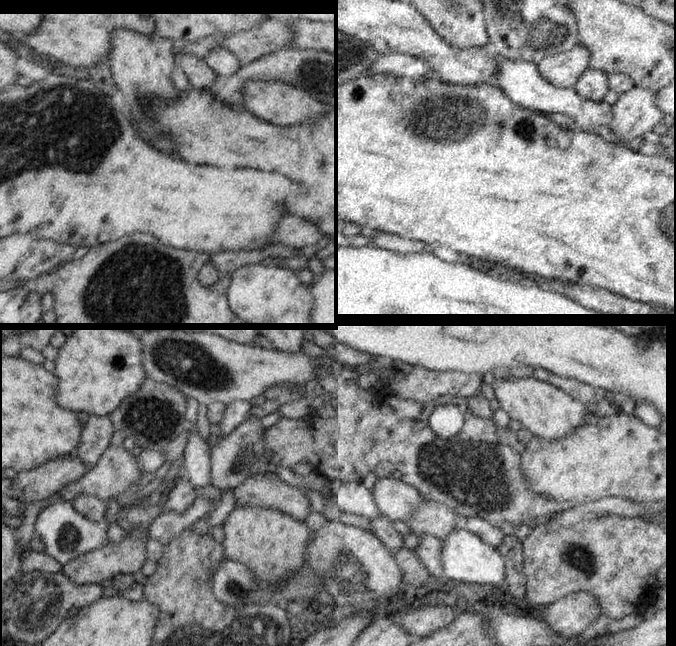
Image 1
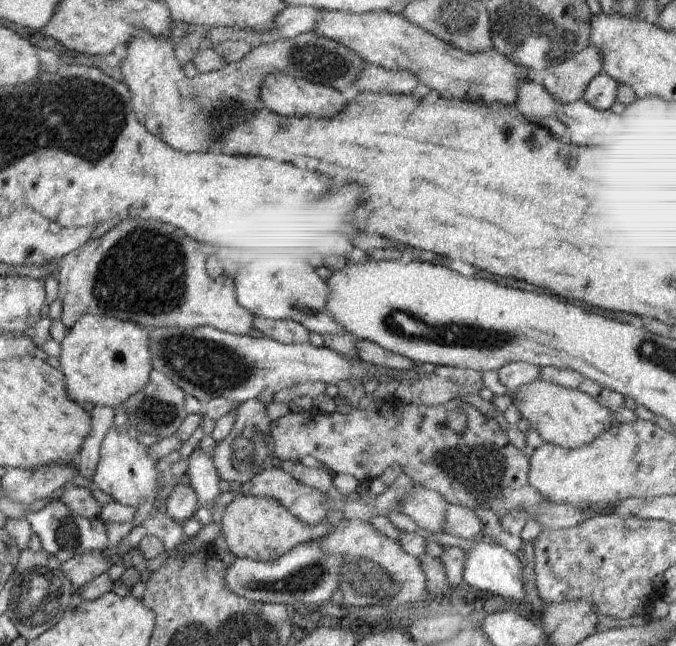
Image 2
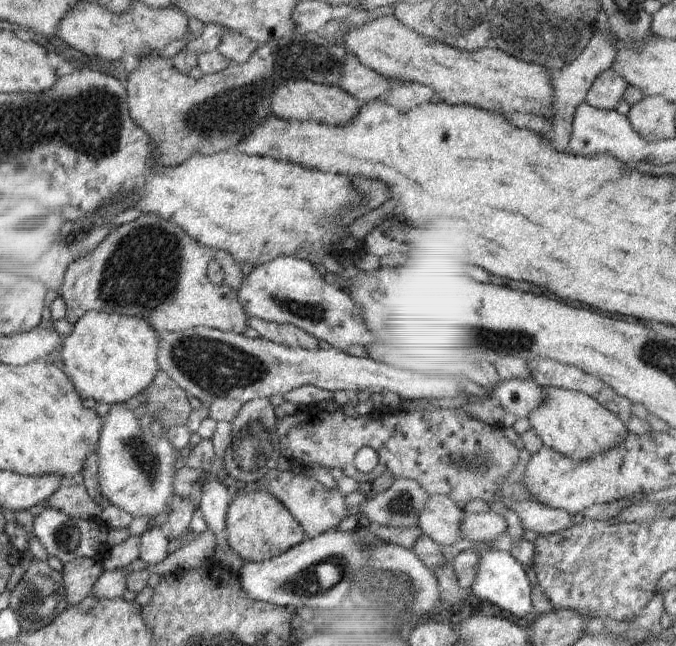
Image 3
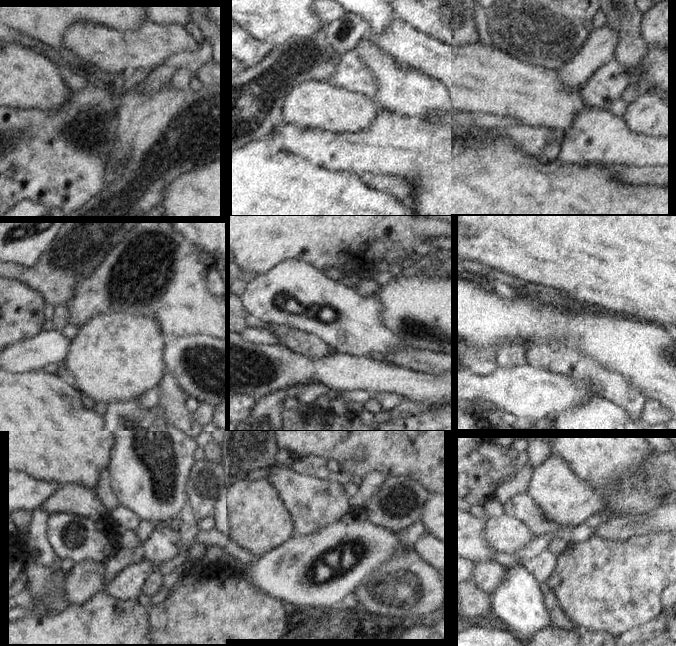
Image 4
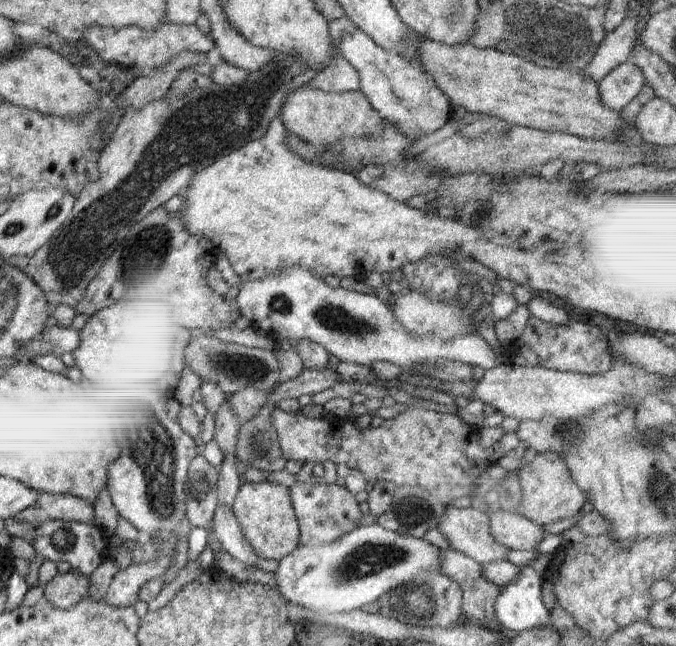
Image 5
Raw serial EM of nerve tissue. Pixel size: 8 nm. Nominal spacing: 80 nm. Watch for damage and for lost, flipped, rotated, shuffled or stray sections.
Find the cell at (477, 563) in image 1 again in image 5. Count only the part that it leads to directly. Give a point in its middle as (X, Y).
(520, 607)

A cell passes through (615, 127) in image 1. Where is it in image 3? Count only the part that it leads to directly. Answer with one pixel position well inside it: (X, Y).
(653, 118)

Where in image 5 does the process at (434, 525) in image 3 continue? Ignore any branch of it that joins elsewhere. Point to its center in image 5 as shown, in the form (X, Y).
(467, 530)

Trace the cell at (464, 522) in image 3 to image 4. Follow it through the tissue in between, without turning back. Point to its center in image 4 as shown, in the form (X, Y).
(503, 533)

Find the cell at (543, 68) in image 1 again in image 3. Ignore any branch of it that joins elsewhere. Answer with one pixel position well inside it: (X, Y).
(571, 83)

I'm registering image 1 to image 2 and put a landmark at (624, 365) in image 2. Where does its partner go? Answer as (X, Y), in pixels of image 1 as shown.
(613, 367)

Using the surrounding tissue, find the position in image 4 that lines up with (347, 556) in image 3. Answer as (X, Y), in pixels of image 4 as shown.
(340, 549)

